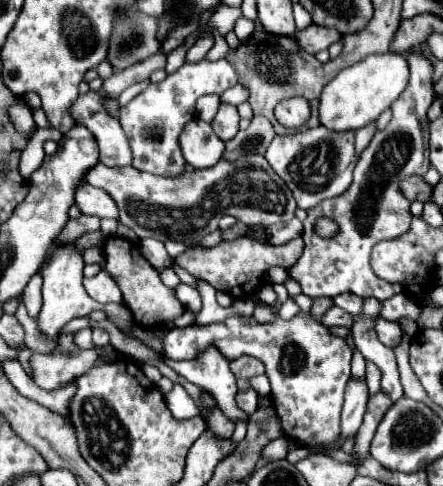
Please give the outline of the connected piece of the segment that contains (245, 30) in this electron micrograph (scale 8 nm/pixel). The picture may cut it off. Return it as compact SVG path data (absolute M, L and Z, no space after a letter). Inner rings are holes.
M241 16L236 21L234 32L237 35L241 43L247 43L247 39L251 37L254 29L255 29L254 22Z

